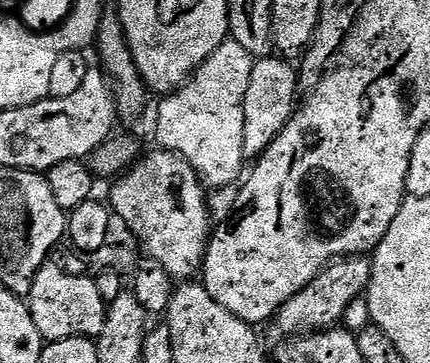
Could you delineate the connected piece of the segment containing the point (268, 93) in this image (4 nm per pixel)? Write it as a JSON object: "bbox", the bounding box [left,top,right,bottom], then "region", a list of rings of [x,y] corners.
{"bbox":[244,56,300,160],"region":[[[281,56],[259,58],[255,61],[252,68],[252,80],[248,80],[248,96],[244,96],[244,156],[248,160],[261,158],[263,152],[272,144],[272,140],[280,136],[282,129],[294,117],[296,103],[299,101],[297,100],[298,82],[300,83],[299,71]]]}

